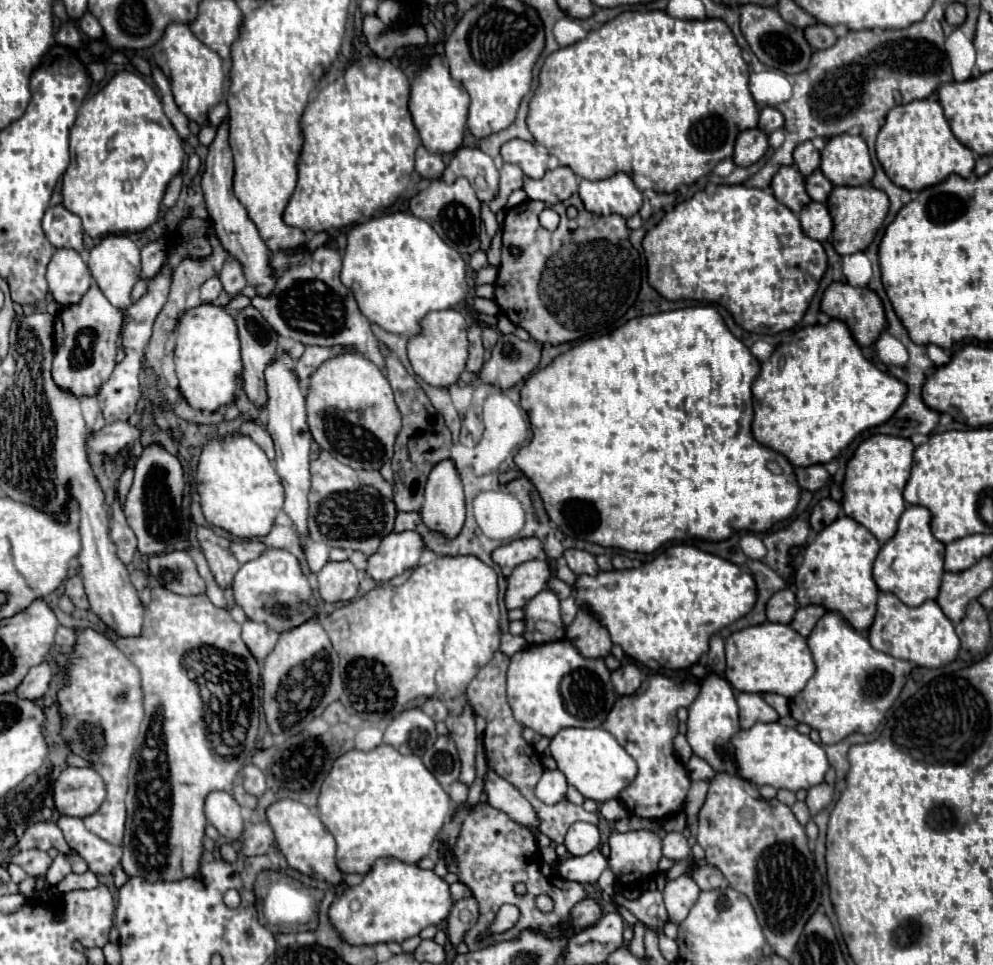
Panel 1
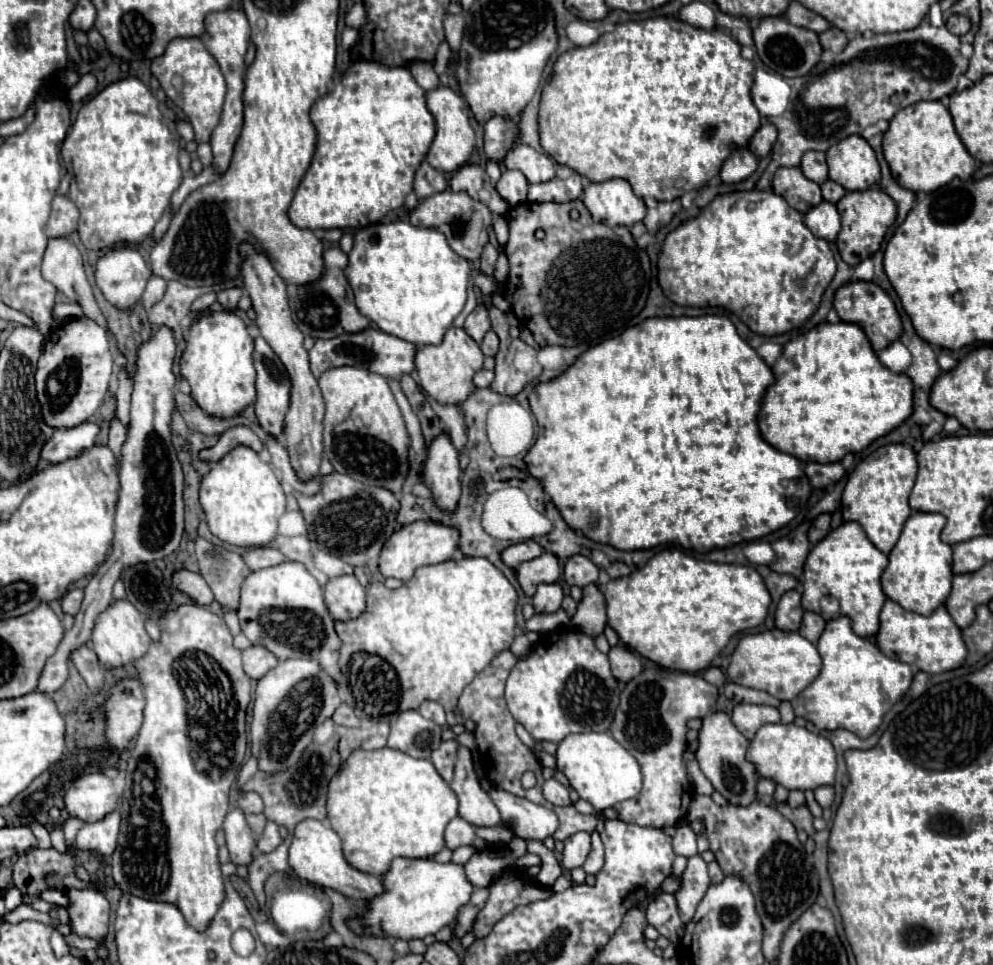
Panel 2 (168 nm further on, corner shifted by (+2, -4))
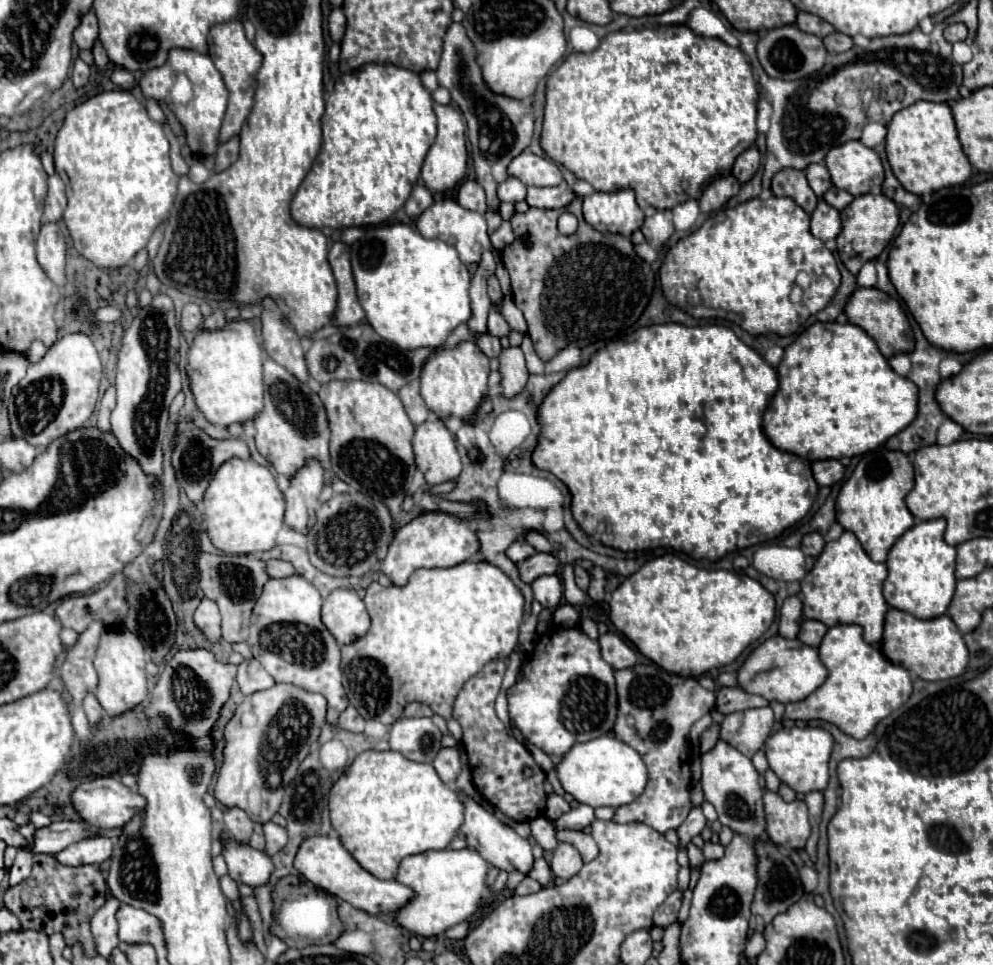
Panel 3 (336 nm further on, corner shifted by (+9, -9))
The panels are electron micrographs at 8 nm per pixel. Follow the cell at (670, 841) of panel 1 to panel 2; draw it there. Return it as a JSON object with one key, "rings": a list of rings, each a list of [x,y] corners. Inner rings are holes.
{"rings":[[[684,823],[678,827],[676,835],[674,835],[674,851],[678,855],[684,855],[684,857],[692,857],[698,853],[696,849],[696,833],[692,831],[690,823]]]}

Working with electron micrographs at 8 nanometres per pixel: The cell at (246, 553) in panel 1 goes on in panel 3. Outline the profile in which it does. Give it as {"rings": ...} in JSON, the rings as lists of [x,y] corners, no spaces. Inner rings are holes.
{"rings":[[[267,560],[265,564],[267,564],[267,574],[271,578],[285,578],[285,576],[295,574],[293,566],[289,562],[285,562],[285,560]]]}

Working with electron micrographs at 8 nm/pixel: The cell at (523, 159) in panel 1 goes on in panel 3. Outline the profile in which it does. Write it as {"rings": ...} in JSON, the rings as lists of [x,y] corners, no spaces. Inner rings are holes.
{"rings":[[[523,150],[507,166],[507,174],[519,178],[525,186],[557,186],[563,182],[563,176],[555,162],[535,156],[529,150]]]}

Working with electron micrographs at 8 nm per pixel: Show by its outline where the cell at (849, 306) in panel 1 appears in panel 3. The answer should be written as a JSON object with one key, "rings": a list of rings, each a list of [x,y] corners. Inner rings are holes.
{"rings":[[[859,286],[849,296],[849,300],[845,304],[845,316],[851,324],[863,328],[875,340],[877,348],[881,350],[881,354],[885,358],[891,358],[893,354],[899,354],[899,352],[911,352],[913,350],[913,332],[911,332],[911,324],[909,324],[905,312],[901,310],[897,300],[893,300],[891,296],[887,296],[885,292],[881,292],[877,288]]]}

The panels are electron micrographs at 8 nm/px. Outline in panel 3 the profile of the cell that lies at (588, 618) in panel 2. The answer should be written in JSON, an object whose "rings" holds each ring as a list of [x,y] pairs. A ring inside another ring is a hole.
{"rings":[[[593,568],[589,574],[591,574],[591,584],[589,584],[587,596],[593,602],[603,604],[605,602],[605,572],[601,568]]]}

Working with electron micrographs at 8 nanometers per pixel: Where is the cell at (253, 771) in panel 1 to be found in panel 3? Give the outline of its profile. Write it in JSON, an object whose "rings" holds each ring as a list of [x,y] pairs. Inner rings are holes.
{"rings":[[[227,808],[225,810],[225,828],[237,842],[249,842],[253,832],[253,820],[241,808]]]}

